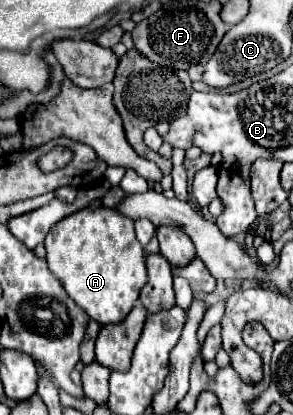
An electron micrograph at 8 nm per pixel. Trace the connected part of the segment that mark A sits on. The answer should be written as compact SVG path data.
M83 208L53 226L53 230L45 238L47 248L47 264L51 272L61 280L67 294L99 324L119 324L133 308L139 290L147 282L147 270L143 260L143 246L135 238L133 220L121 214L115 208Z

